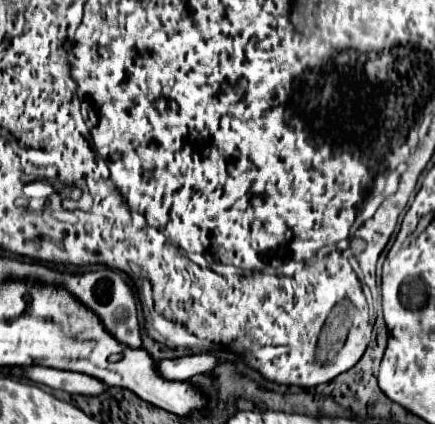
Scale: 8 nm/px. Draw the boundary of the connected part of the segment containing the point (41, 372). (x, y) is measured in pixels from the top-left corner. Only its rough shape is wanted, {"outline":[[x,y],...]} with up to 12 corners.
{"outline":[[31,366],[23,376],[69,394],[99,396],[105,384],[77,372]]}

